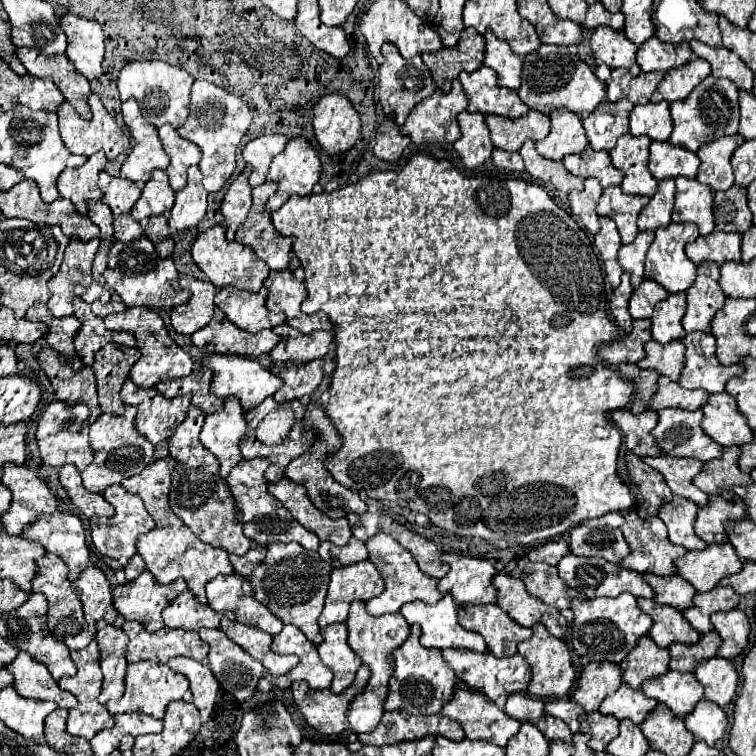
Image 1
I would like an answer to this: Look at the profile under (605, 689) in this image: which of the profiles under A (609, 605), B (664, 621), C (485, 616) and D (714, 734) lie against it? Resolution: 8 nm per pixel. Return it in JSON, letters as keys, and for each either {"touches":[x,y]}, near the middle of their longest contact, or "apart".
{"A":{"touches":[605,660]},"B":"apart","C":"apart","D":"apart"}

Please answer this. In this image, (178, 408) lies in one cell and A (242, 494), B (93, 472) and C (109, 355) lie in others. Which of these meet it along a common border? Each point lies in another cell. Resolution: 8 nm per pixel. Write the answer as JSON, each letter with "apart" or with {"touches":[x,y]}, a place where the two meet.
{"A":"apart","B":{"touches":[134,425]},"C":{"touches":[120,391]}}

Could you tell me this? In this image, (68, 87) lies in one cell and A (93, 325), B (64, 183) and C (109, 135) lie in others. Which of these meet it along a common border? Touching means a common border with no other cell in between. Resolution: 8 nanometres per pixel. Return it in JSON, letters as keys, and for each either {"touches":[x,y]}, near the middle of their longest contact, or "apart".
{"A":"apart","B":"apart","C":{"touches":[77,112]}}

